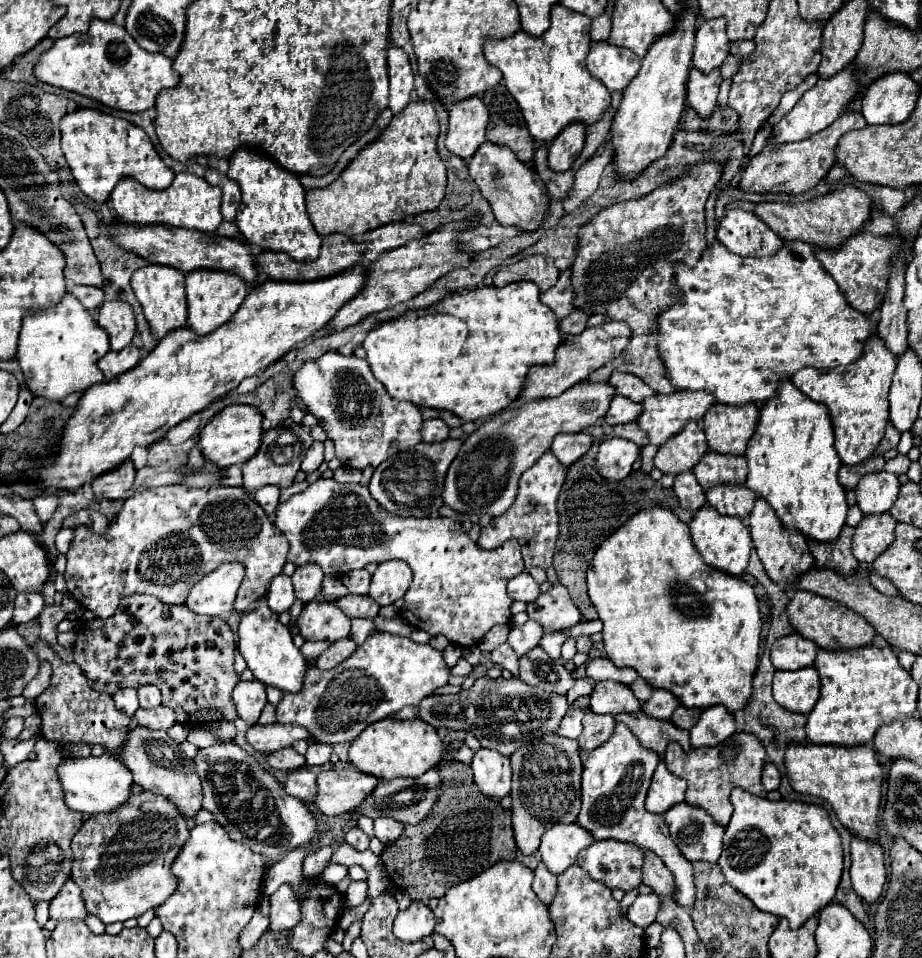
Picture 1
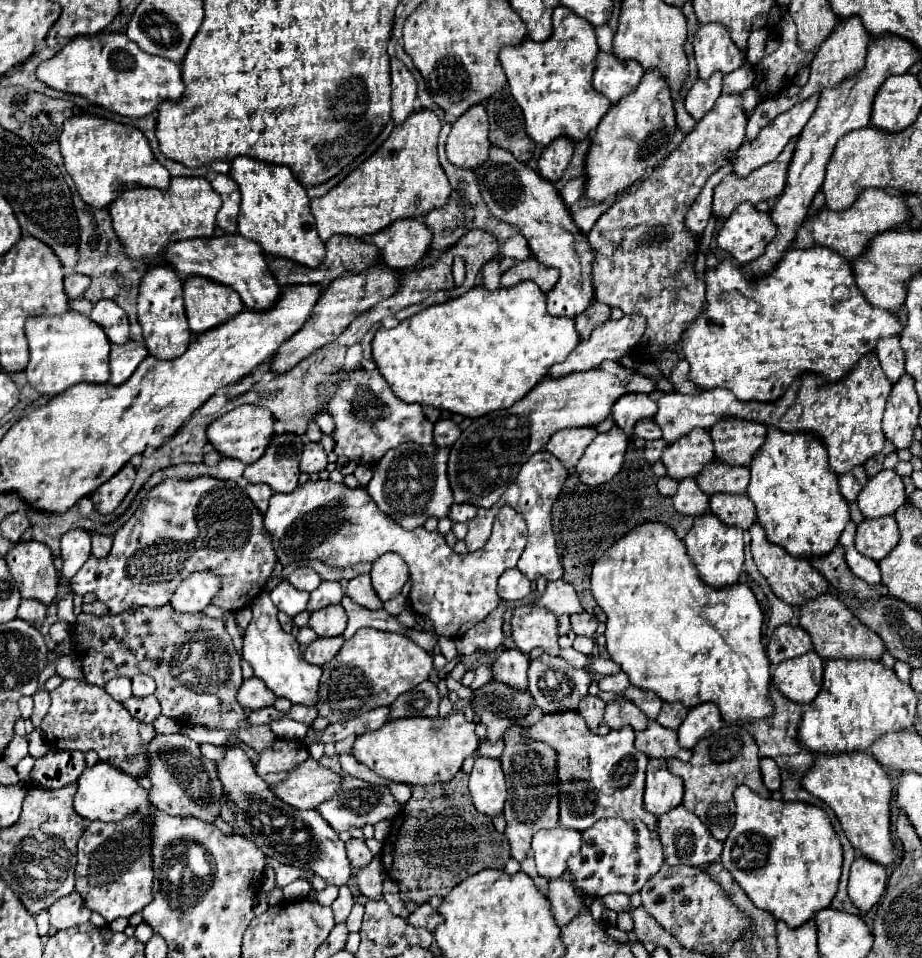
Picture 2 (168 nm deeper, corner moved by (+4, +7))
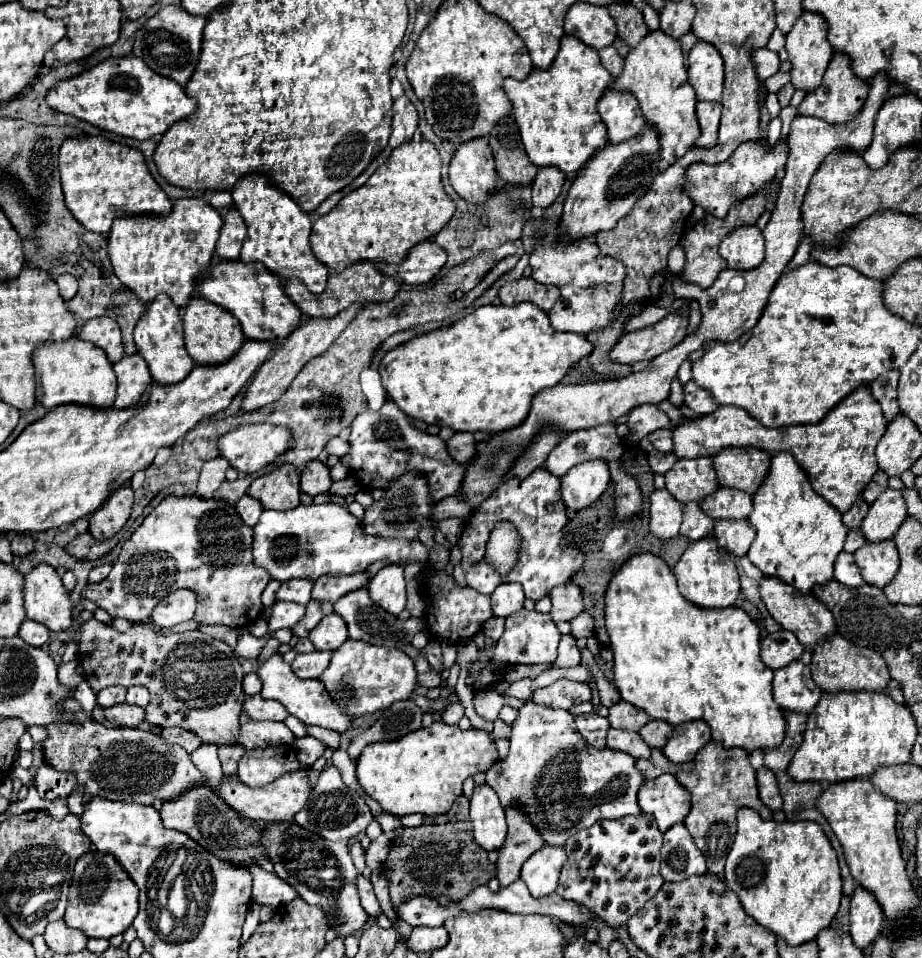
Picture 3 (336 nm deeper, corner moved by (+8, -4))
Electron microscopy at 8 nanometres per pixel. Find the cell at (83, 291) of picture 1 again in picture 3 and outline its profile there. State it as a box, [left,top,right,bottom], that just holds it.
[56,274,78,300]

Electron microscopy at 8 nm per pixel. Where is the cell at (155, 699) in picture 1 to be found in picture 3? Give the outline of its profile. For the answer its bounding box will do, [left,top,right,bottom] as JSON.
[126,686,150,708]

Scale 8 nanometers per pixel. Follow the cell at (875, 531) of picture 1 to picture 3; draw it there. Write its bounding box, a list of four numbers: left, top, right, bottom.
[854,540,900,588]

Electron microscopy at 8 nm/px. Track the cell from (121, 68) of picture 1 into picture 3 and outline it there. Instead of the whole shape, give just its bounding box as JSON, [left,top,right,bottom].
[46,56,196,140]

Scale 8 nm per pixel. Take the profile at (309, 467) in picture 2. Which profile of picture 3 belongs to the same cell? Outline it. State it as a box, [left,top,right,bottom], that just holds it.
[300,460,332,496]

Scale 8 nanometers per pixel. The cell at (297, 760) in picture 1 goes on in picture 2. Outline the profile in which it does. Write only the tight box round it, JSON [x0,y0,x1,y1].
[74,605,276,751]

